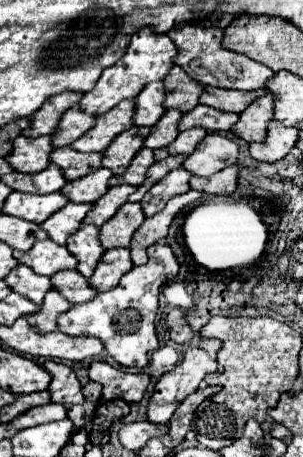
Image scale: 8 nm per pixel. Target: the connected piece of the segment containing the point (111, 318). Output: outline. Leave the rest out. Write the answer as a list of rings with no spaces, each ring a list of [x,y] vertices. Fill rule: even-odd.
[[[164,242],[152,244],[148,248],[148,264],[126,272],[114,290],[100,292],[94,300],[72,306],[68,312],[60,314],[58,330],[68,336],[96,336],[120,366],[144,368],[148,364],[148,354],[158,348],[154,318],[158,310],[158,294],[168,276],[168,270],[164,268],[166,264],[178,264],[172,248]]]

